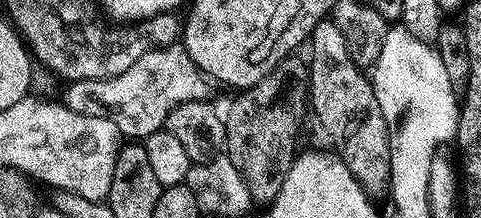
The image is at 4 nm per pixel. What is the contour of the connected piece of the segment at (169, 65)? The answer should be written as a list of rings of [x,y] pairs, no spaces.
[[[166,45],[147,50],[125,73],[108,79],[76,79],[66,84],[67,92],[61,96],[62,102],[73,113],[85,113],[89,117],[105,117],[117,125],[120,136],[131,141],[142,141],[147,136],[164,130],[169,113],[177,109],[177,105],[206,100],[211,91],[212,84],[208,76],[200,71],[199,67],[189,57],[189,53],[181,45]]]

